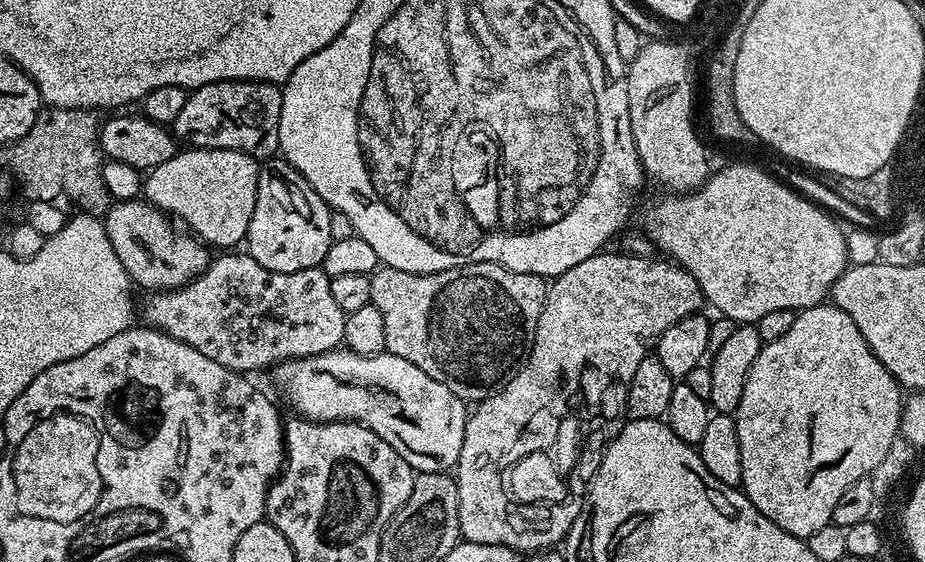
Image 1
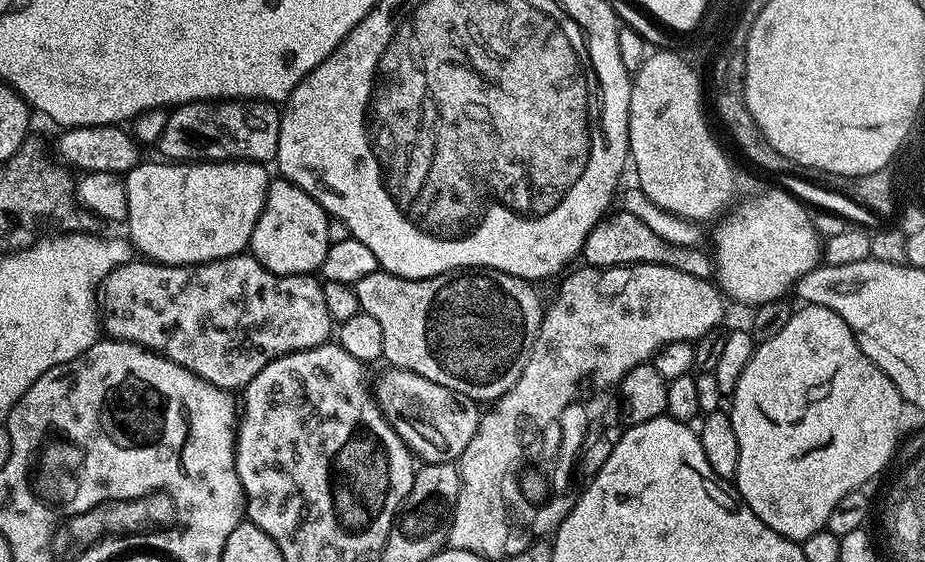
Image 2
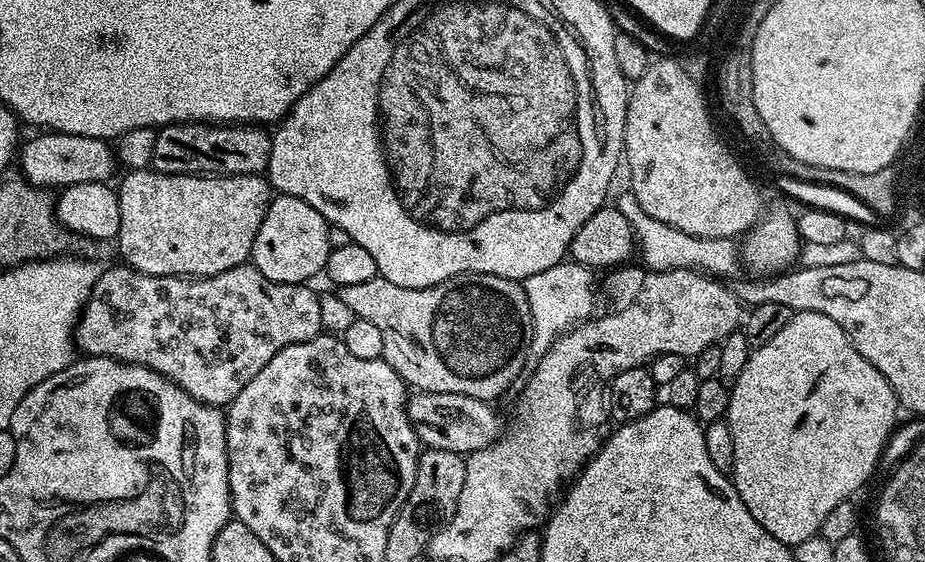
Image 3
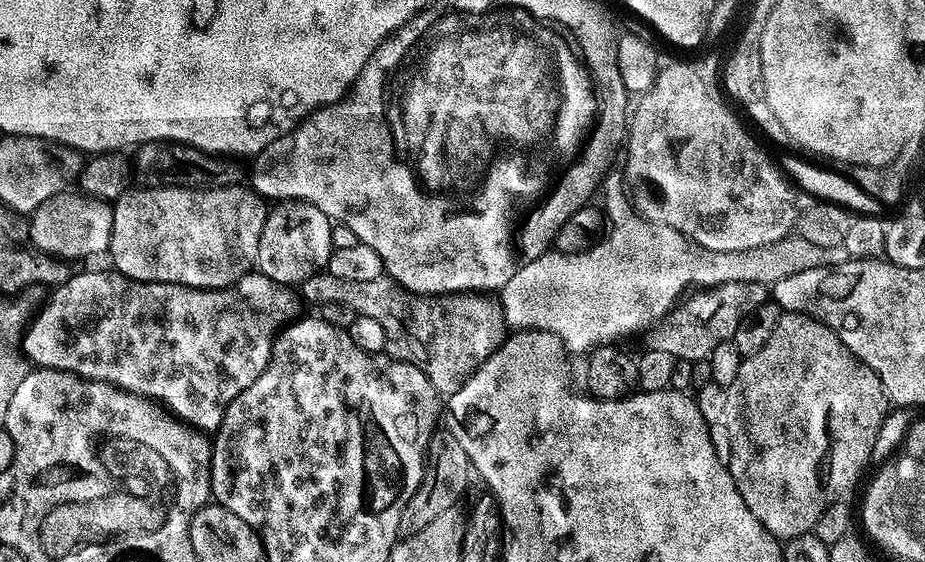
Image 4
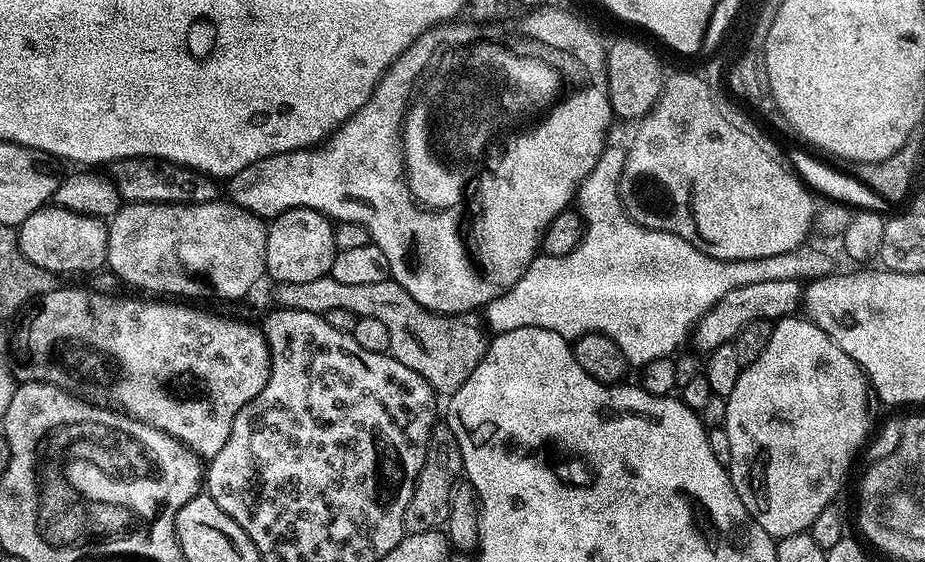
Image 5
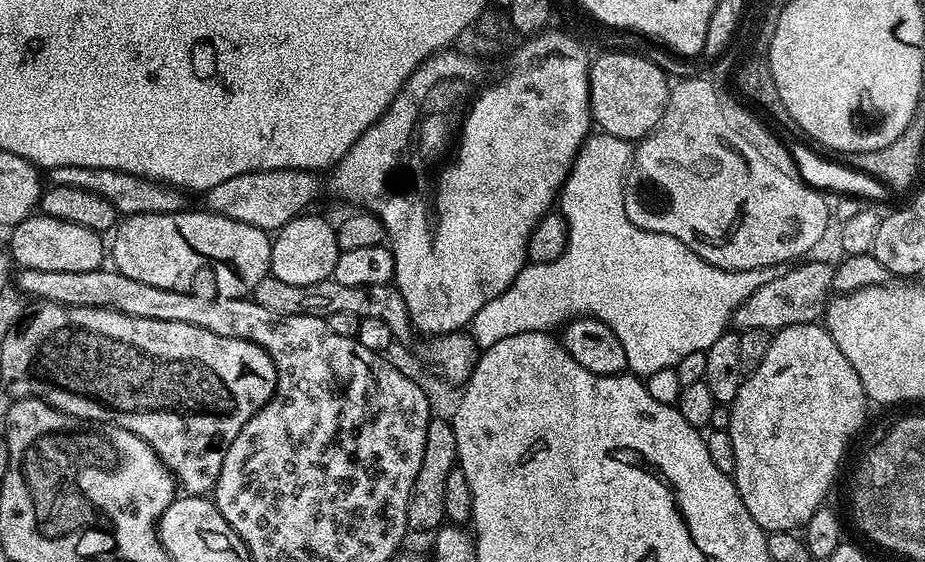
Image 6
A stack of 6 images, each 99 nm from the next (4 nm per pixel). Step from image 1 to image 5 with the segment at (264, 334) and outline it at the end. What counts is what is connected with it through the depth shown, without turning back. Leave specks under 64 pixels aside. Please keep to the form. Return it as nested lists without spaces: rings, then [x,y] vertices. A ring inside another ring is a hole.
[[[57,286],[50,294],[40,297],[31,309],[32,317],[28,324],[20,328],[20,333],[14,336],[10,348],[14,353],[14,376],[17,381],[27,382],[37,380],[65,388],[68,392],[92,394],[101,388],[104,391],[103,399],[111,402],[119,411],[126,412],[136,420],[146,422],[176,440],[182,441],[187,448],[201,458],[211,458],[226,446],[226,438],[230,438],[230,426],[234,426],[234,418],[246,402],[253,400],[266,386],[268,381],[268,341],[259,327],[247,324],[244,320],[231,320],[228,316],[215,316],[212,312],[203,312],[200,308],[187,308],[184,302],[165,302],[160,298],[140,298],[135,300],[132,296],[111,296],[108,292],[95,292],[92,288],[64,288]]]

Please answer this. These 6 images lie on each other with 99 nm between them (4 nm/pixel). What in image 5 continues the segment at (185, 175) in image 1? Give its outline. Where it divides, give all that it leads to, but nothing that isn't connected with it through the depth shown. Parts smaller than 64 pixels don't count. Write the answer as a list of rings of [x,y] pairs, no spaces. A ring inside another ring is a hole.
[[[224,198],[201,204],[125,203],[111,216],[107,225],[107,267],[112,268],[113,274],[121,276],[126,283],[141,288],[144,291],[141,293],[144,294],[163,294],[168,298],[180,298],[191,286],[192,279],[201,276],[222,299],[240,300],[266,276],[268,230],[265,221]]]

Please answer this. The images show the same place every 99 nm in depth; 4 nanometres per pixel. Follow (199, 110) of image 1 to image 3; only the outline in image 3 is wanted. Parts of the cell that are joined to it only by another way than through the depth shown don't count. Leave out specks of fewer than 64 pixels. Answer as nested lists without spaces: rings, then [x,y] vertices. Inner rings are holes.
[[[166,124],[157,131],[151,167],[166,174],[259,176],[267,173],[271,145],[269,129],[259,124]]]

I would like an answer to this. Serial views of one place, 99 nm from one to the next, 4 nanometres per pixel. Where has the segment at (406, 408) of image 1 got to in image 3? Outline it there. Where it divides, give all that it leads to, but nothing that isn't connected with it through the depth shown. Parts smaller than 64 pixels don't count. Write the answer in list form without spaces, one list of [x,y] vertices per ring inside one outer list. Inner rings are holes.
[[[417,391],[412,395],[406,400],[408,419],[412,421],[421,445],[467,454],[476,452],[497,439],[496,412],[489,401],[441,392]]]

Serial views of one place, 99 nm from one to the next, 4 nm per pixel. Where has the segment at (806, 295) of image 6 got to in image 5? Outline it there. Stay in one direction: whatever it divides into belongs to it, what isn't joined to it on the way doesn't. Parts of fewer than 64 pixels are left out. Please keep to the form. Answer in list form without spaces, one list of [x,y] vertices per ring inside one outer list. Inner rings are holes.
[[[799,280],[786,282],[754,282],[750,286],[738,286],[738,290],[730,290],[726,298],[722,298],[694,326],[690,340],[701,353],[713,352],[718,346],[731,344],[736,336],[750,322],[755,320],[771,320],[795,313],[802,304],[802,284]]]

